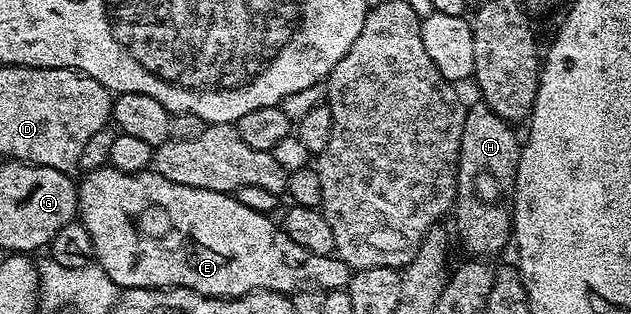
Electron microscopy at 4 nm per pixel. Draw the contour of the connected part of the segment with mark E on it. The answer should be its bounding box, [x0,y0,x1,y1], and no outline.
[77,163,351,297]

